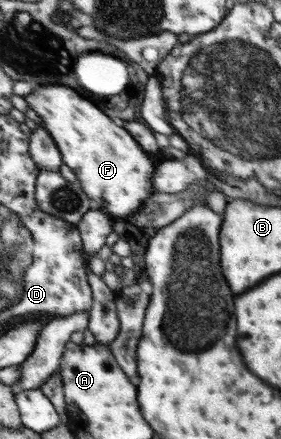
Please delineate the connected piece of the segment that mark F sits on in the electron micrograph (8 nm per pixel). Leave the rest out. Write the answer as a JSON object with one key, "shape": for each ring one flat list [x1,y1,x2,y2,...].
{"shape":[[42,84,42,85,34,85,33,90,28,95,24,96,24,99,27,101,28,108,32,108,37,112,37,114,41,117,43,122,43,128,51,135,51,138,55,141,55,144,58,146,59,152,62,156,63,164,66,164,75,172,78,181,80,182,81,188,83,192,93,201,94,207,99,208,104,213,110,214,115,218,125,218,126,221,131,222,130,218,133,215,136,215,136,212,144,206,144,200,148,199,149,195,155,193,153,188,153,182,151,182,151,178,155,175,155,164,153,164,153,160,156,160,150,154,145,154,143,150,141,150,140,143,135,139,131,138,131,134,125,130,125,128,119,128,109,116,105,116,95,104,91,104,89,100,85,100,83,96,79,96,73,88,67,88,67,86,58,85,58,84]]}

